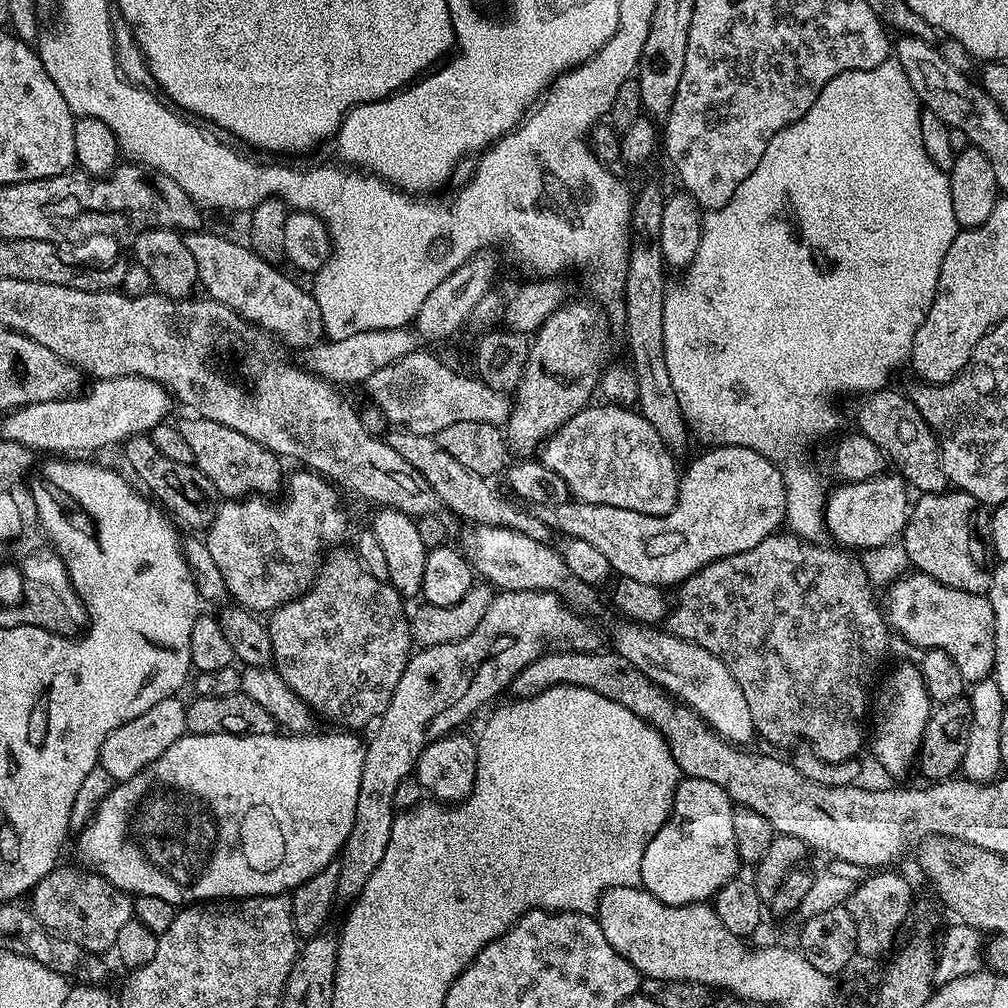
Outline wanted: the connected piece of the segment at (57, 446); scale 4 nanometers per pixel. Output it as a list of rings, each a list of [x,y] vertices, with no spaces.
[[[119,376],[116,379],[96,380],[93,387],[87,392],[68,397],[66,399],[54,399],[50,402],[38,402],[37,404],[27,404],[25,408],[15,409],[3,417],[4,432],[2,432],[3,439],[13,440],[22,446],[35,450],[37,453],[48,452],[50,454],[92,454],[94,450],[100,450],[106,446],[114,444],[119,445],[128,440],[132,436],[145,435],[149,433],[152,428],[158,424],[163,423],[169,416],[167,416],[174,405],[174,398],[167,388],[164,388],[156,380],[142,378],[141,376]]]

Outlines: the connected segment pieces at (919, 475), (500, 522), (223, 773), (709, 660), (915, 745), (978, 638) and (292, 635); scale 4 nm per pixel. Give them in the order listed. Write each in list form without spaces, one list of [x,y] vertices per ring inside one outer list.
[[[892,386],[869,392],[856,408],[855,427],[870,442],[874,442],[883,449],[885,455],[897,464],[899,471],[917,493],[942,492],[949,487],[950,481],[944,474],[938,459],[940,441],[937,433],[933,432],[929,424],[913,402],[911,395],[895,392]]]
[[[402,427],[389,431],[386,439],[390,447],[398,450],[398,454],[402,454],[402,458],[406,458],[430,482],[436,496],[446,508],[447,506],[453,508],[458,515],[466,516],[476,524],[494,524],[503,528],[513,528],[535,540],[547,541],[549,539],[550,529],[539,514],[535,511],[523,512],[522,509],[516,508],[517,501],[507,500],[492,485],[493,481],[489,477],[474,474],[474,470],[466,470],[466,466],[462,466],[458,458],[450,458],[450,454],[442,450],[439,439],[409,432],[407,428]]]
[[[343,730],[344,732],[320,732],[317,736],[313,734],[262,734],[261,736],[235,736],[232,732],[219,732],[218,734],[202,734],[201,736],[193,736],[185,734],[178,742],[174,742],[174,746],[170,746],[168,750],[157,758],[152,764],[147,764],[142,771],[134,774],[128,780],[119,781],[104,796],[104,801],[96,808],[96,813],[92,816],[92,821],[85,826],[80,832],[80,837],[76,840],[76,856],[81,860],[79,863],[85,869],[99,872],[101,876],[105,876],[107,880],[120,888],[123,892],[135,894],[136,896],[154,896],[166,898],[171,904],[177,906],[187,906],[197,902],[207,902],[209,900],[218,900],[221,898],[243,898],[246,896],[278,896],[281,894],[291,893],[292,889],[297,888],[302,882],[306,882],[310,878],[314,878],[314,874],[322,871],[327,864],[333,863],[339,857],[340,852],[344,848],[346,838],[350,834],[350,830],[354,826],[354,810],[358,806],[358,785],[362,782],[362,766],[364,765],[364,750],[366,747],[363,739],[359,740],[357,733],[352,730]]]
[[[623,622],[612,632],[612,640],[614,643],[614,651],[620,656],[625,656],[632,664],[648,665],[653,664],[656,668],[661,668],[664,672],[669,672],[678,683],[684,684],[680,688],[683,703],[708,721],[708,725],[725,740],[731,740],[737,746],[748,746],[748,744],[757,735],[756,727],[754,726],[754,718],[750,714],[750,706],[748,705],[748,693],[744,687],[736,680],[735,673],[728,667],[723,657],[712,652],[711,649],[697,643],[694,640],[677,635],[671,630],[665,630],[660,626],[653,626],[651,623],[645,622]]]
[[[914,663],[900,664],[888,677],[883,677],[878,691],[874,696],[874,720],[876,716],[876,729],[870,732],[870,748],[876,751],[876,756],[880,759],[880,764],[892,776],[900,776],[908,767],[913,767],[920,751],[920,745],[923,742],[923,734],[926,730],[927,722],[932,716],[934,701],[928,695],[927,686],[924,684],[924,676],[921,669]]]
[[[919,570],[909,571],[891,581],[887,585],[886,591],[888,591],[886,616],[895,631],[897,628],[906,639],[913,640],[920,650],[936,648],[948,651],[958,664],[965,681],[977,682],[989,679],[993,675],[996,666],[996,630],[994,628],[994,610],[985,593],[951,588]]]
[[[336,546],[325,555],[324,562],[320,566],[320,573],[316,575],[316,580],[312,587],[304,593],[298,600],[291,600],[271,613],[270,619],[267,621],[268,632],[272,635],[274,642],[274,667],[280,676],[292,690],[300,698],[308,703],[309,708],[320,712],[324,716],[329,716],[332,720],[345,720],[347,727],[352,730],[360,730],[363,724],[371,725],[373,721],[384,715],[386,706],[390,706],[390,698],[394,694],[394,690],[398,686],[398,678],[402,678],[402,674],[408,665],[408,657],[414,651],[414,641],[412,638],[412,625],[410,623],[409,613],[404,613],[405,597],[387,579],[376,576],[368,576],[368,572],[364,569],[364,564],[352,552],[347,552],[347,547]]]

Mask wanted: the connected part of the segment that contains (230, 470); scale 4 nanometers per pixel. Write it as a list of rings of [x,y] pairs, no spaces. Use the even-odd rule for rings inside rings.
[[[195,414],[189,417],[189,420],[178,424],[182,438],[186,438],[186,443],[192,447],[196,468],[202,470],[202,474],[206,474],[225,497],[243,498],[249,494],[276,494],[281,491],[286,472],[280,469],[282,460],[275,452],[254,442],[254,438],[246,438],[246,434],[238,430],[230,430],[230,426],[222,426],[222,422]]]

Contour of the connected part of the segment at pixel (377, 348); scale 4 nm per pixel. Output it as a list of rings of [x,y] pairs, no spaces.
[[[411,327],[387,328],[386,330],[366,330],[358,334],[350,334],[341,340],[317,342],[307,349],[307,367],[317,376],[325,377],[338,386],[366,382],[374,370],[382,370],[382,366],[390,366],[398,358],[406,358],[406,354],[417,351],[418,336]]]

